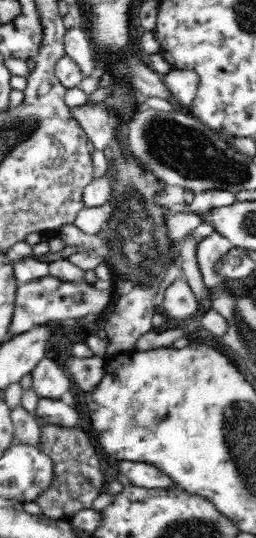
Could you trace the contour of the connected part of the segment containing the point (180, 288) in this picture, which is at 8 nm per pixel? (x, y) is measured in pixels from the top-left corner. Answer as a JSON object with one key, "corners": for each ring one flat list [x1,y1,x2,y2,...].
{"corners":[[187,278,173,280,163,292,164,310,166,317,185,320,198,309,198,301,193,288,189,286]]}

